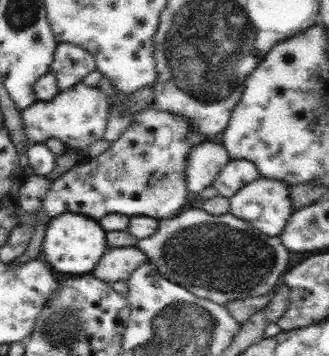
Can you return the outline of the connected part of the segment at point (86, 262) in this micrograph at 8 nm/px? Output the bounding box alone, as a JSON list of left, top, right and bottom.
[43,212,107,273]

